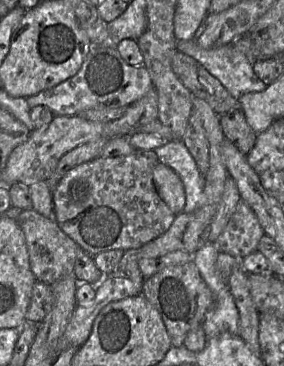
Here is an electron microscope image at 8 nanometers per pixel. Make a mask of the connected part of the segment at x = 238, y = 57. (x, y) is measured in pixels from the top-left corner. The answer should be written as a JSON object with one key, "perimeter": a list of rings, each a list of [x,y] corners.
{"perimeter":[[[204,22],[193,39],[177,40],[176,49],[195,58],[236,99],[252,92],[261,92],[267,85],[253,70],[253,62],[231,43],[210,49],[201,48],[196,38],[204,31]]]}

